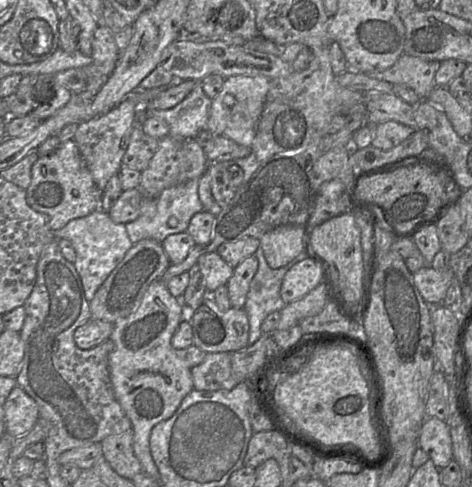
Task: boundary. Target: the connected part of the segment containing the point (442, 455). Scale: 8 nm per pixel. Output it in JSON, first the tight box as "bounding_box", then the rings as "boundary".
{"bounding_box":[418,417,453,469],"boundary":[[[427,417],[420,430],[418,446],[423,449],[438,469],[453,460],[450,429],[444,420]]]}

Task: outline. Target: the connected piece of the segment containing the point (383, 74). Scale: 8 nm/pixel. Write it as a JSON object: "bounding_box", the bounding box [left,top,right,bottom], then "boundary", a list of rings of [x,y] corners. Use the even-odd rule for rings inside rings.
{"bounding_box":[364,54,440,99],"boundary":[[[402,54],[391,67],[364,74],[392,84],[406,84],[421,99],[427,99],[435,86],[434,77],[439,65],[440,61],[427,61]]]}

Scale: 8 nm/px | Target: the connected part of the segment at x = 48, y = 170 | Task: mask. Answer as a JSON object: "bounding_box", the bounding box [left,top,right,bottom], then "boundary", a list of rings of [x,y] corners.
{"bounding_box":[26,140,102,231],"boundary":[[[73,140],[62,142],[52,153],[40,156],[32,166],[31,183],[26,188],[26,199],[33,209],[48,216],[49,227],[53,231],[63,228],[72,219],[87,216],[100,209],[101,197],[102,191],[96,186]]]}

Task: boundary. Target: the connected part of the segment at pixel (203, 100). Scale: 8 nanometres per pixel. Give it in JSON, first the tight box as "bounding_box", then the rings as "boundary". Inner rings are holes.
{"bounding_box":[141,81,211,140],"boundary":[[[195,81],[192,91],[172,108],[146,110],[141,107],[141,113],[164,120],[169,126],[168,135],[176,140],[195,139],[201,130],[207,130],[211,102],[200,81]]]}

